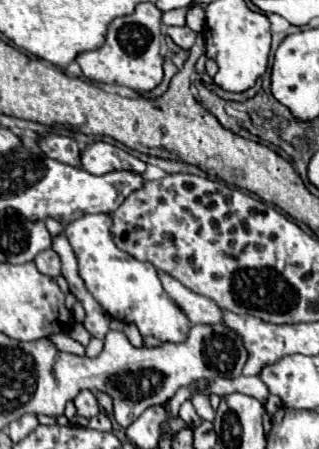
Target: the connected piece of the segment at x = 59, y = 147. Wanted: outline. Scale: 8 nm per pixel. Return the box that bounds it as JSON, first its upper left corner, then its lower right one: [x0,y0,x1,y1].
[39,134,79,166]

